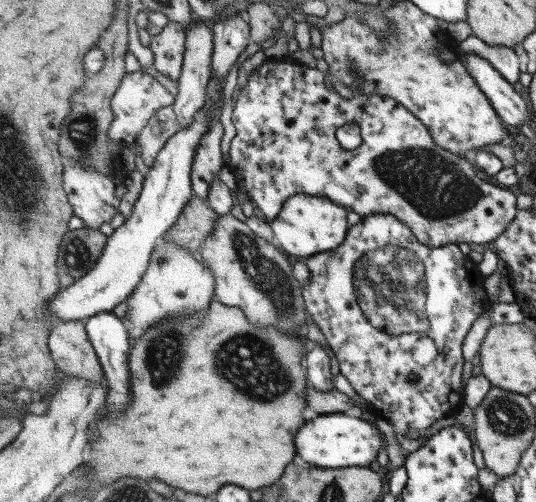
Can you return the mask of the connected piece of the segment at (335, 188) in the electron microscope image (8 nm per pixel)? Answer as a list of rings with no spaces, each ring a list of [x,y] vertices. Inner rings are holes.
[[[289,56],[266,58],[264,64],[249,77],[243,91],[238,92],[232,113],[237,133],[231,141],[227,165],[247,198],[256,204],[268,221],[280,215],[288,199],[306,194],[328,197],[333,203],[361,217],[376,213],[394,214],[412,228],[421,242],[434,248],[458,243],[479,248],[494,242],[508,229],[508,223],[519,212],[518,197],[514,191],[482,181],[463,156],[435,142],[431,130],[415,117],[412,110],[394,97],[361,93],[346,99],[328,89],[324,72],[317,67],[298,64]],[[350,124],[360,128],[362,143],[353,150],[344,150],[336,139],[336,131]]]

